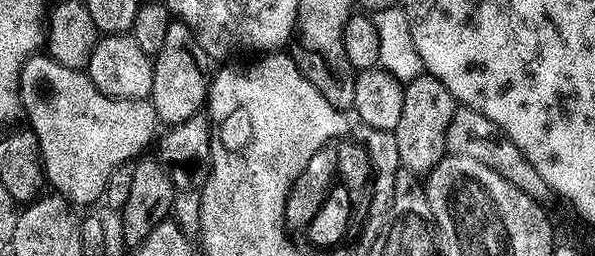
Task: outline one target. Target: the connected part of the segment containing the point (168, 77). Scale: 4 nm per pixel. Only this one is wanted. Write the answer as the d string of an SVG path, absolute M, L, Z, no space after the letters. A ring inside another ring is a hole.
M170 19L163 50L159 50L156 56L152 57L153 81L149 91L155 114L162 125L181 124L187 118L198 115L206 107L209 80L201 69L200 62L189 52L201 52L199 42L195 42L195 34L191 34L191 30L182 20Z

